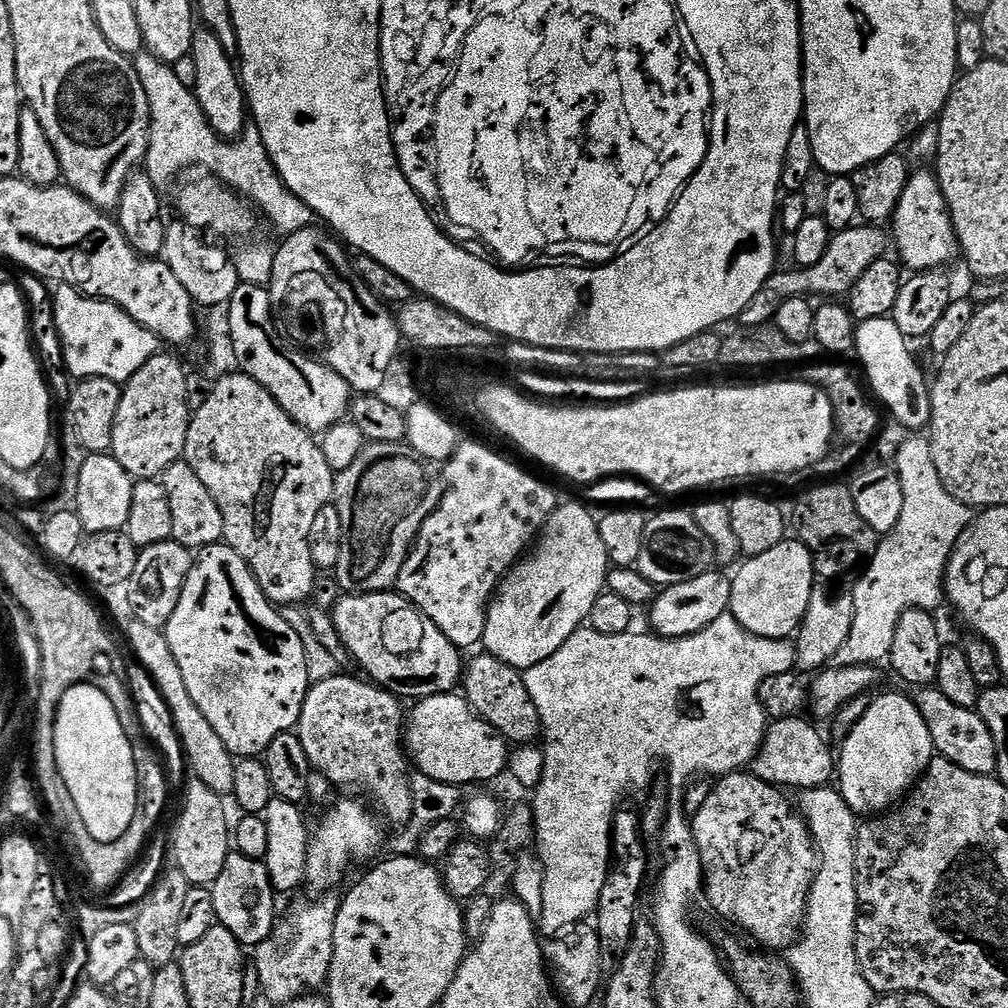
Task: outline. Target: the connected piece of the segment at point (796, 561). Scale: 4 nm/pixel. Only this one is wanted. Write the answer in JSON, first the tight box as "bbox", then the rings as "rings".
{"bbox":[730,538,814,640],"rings":[[[786,538],[774,546],[774,550],[766,550],[766,554],[761,556],[747,557],[743,562],[744,565],[741,563],[735,569],[736,576],[731,577],[730,615],[754,636],[766,640],[795,637],[804,620],[806,606],[810,606],[810,594],[814,587],[810,550],[806,550],[806,546],[795,538]]]}

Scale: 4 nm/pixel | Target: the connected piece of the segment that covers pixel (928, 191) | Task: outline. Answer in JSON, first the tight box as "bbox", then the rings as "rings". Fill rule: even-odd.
{"bbox":[890,170,961,274],"rings":[[[916,170],[909,175],[906,190],[902,190],[902,202],[898,202],[896,212],[892,215],[891,228],[890,240],[891,243],[892,240],[896,243],[895,255],[907,271],[909,268],[909,273],[919,274],[947,269],[947,264],[955,256],[957,259],[961,255],[946,200],[931,171]]]}

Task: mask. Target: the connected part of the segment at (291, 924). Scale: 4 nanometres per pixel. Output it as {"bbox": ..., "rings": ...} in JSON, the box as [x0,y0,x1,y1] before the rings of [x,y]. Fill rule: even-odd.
{"bbox":[254,891,341,1004],"rings":[[[335,891],[317,895],[316,900],[296,908],[288,917],[281,919],[272,930],[272,935],[267,936],[261,944],[255,945],[254,964],[258,968],[260,979],[260,992],[263,999],[268,999],[272,1004],[292,1004],[303,996],[311,994],[315,988],[323,989],[328,982],[328,971],[334,958],[334,922],[338,918],[341,897]]]}

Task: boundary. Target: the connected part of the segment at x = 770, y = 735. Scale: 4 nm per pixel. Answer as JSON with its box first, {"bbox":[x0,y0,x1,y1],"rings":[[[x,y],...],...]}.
{"bbox":[750,715,838,790],"rings":[[[795,715],[784,720],[773,720],[767,725],[760,753],[750,765],[754,775],[765,784],[779,786],[784,790],[807,790],[823,788],[833,783],[838,768],[834,748],[824,741],[824,736],[816,729],[819,727],[815,723],[800,719],[799,715]]]}

